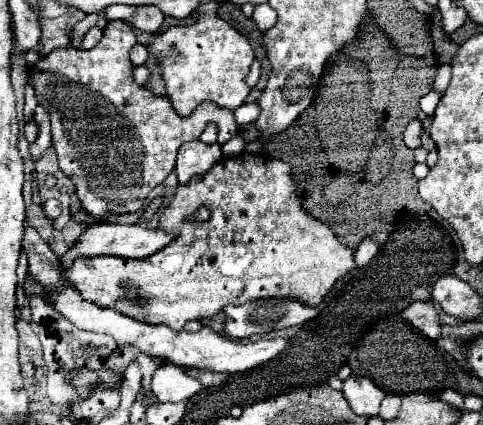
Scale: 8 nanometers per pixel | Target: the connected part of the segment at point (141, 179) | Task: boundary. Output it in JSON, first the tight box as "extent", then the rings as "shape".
{"extent":[27,20,237,216],"shape":[[[115,20],[107,24],[95,48],[87,52],[55,48],[27,70],[39,104],[51,116],[59,168],[73,180],[83,208],[93,216],[137,212],[147,194],[173,170],[179,146],[199,138],[209,122],[219,126],[219,144],[237,134],[231,110],[221,110],[213,102],[201,102],[189,118],[181,118],[175,114],[169,98],[137,84],[133,80],[135,66],[129,58],[135,44],[137,36],[131,26]]]}

